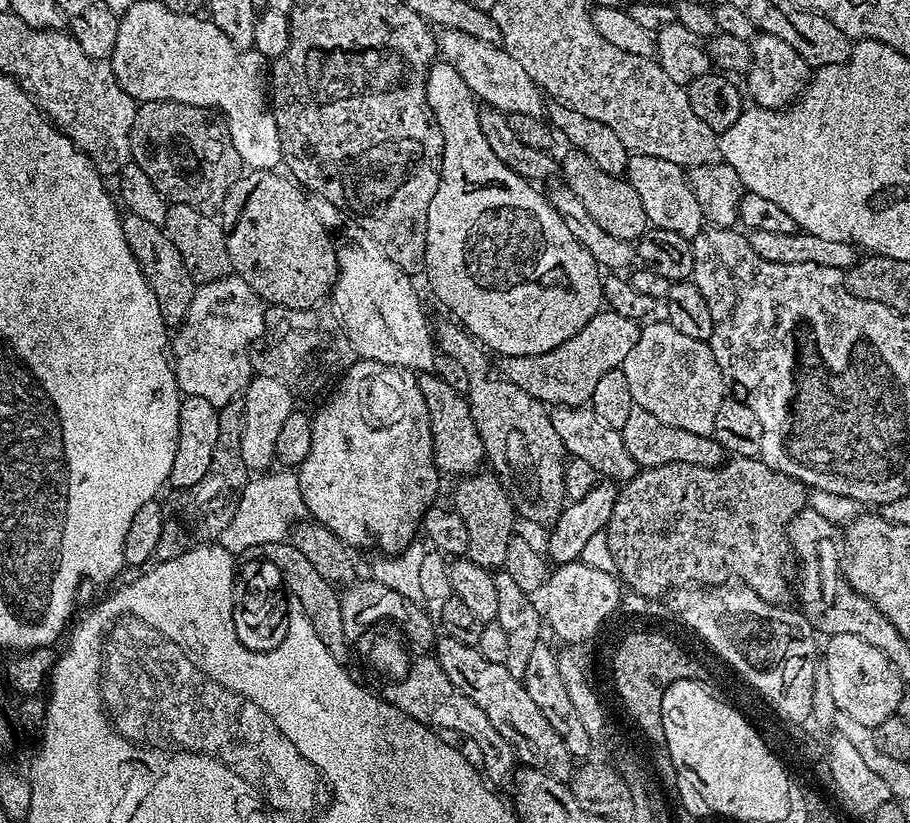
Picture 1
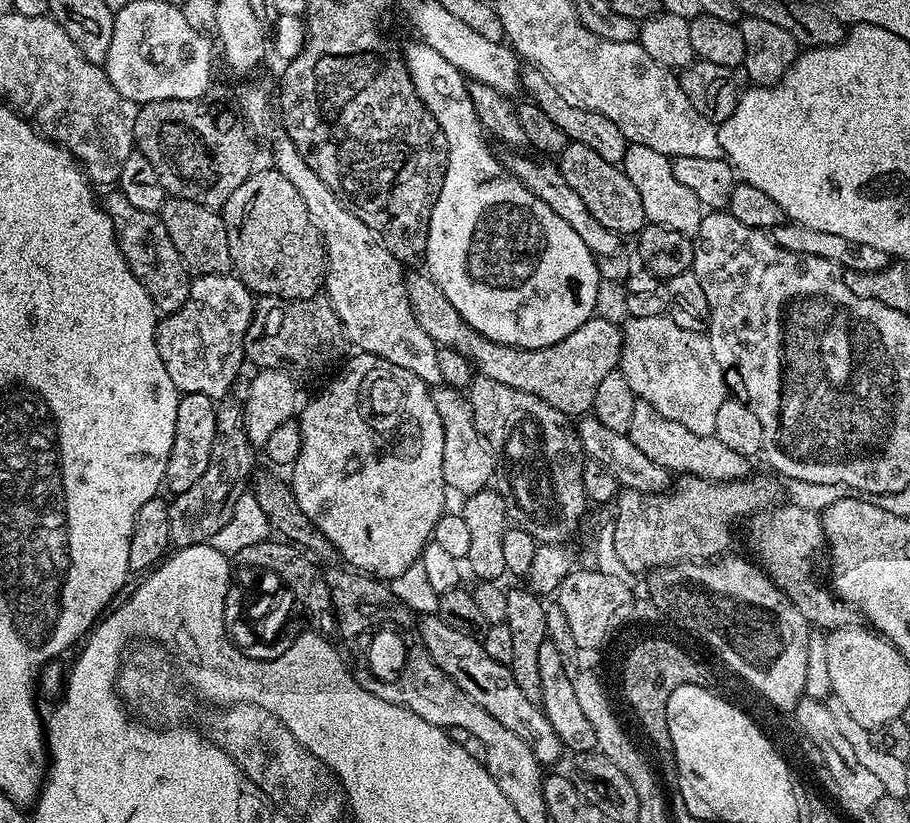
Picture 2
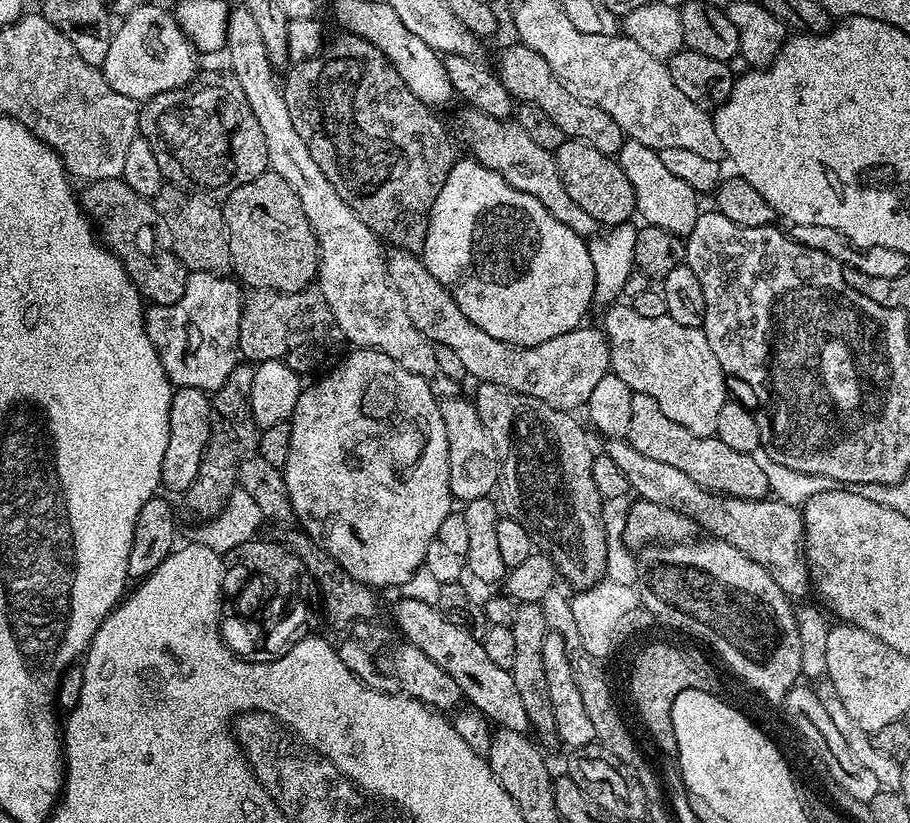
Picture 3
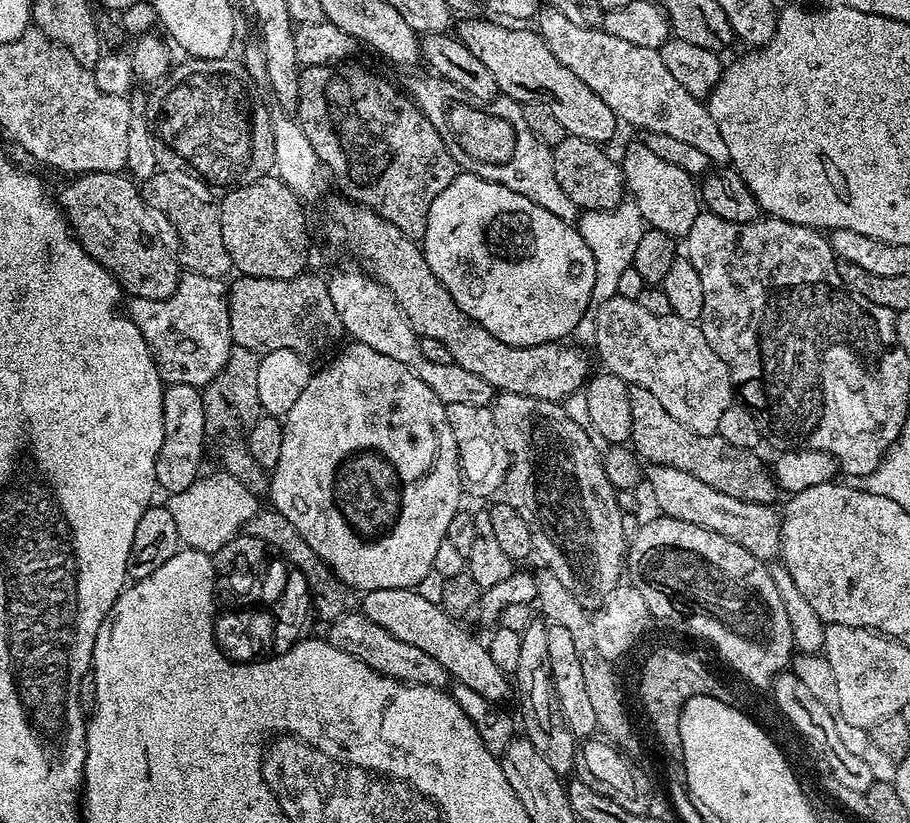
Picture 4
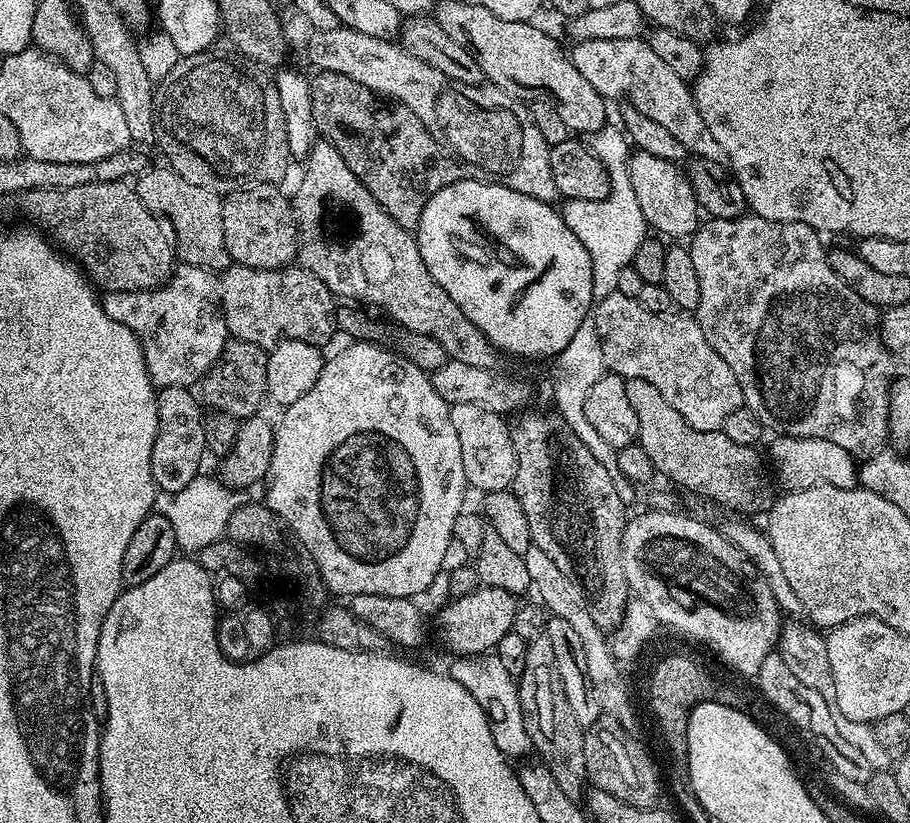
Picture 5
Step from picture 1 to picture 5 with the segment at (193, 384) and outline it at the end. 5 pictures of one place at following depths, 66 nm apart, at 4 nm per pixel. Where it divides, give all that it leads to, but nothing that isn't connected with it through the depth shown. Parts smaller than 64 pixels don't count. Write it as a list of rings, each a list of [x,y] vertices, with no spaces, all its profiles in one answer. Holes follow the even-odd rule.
[[[181,263],[160,288],[141,292],[104,292],[102,303],[114,322],[122,322],[138,338],[144,361],[157,389],[199,385],[218,362],[230,339],[222,310],[217,273]]]

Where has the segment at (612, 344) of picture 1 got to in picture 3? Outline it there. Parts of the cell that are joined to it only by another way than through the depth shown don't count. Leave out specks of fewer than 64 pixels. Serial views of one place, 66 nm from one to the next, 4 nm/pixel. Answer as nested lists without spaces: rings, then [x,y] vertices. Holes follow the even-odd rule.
[[[393,247],[387,257],[388,273],[406,302],[410,322],[433,345],[450,346],[459,355],[473,381],[502,386],[518,394],[538,398],[538,402],[546,402],[546,406],[575,413],[576,408],[583,409],[587,405],[594,386],[598,386],[602,377],[609,375],[612,366],[610,346],[599,327],[581,326],[558,338],[550,338],[550,342],[538,342],[538,346],[502,342],[498,338],[490,338],[482,326],[474,326],[474,322],[458,310],[458,302],[454,302],[446,286],[430,274],[417,253]]]

